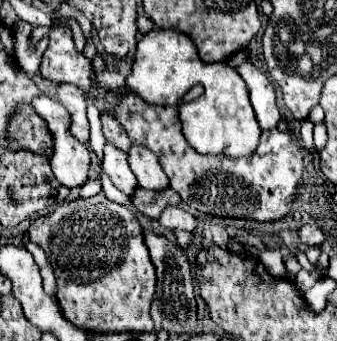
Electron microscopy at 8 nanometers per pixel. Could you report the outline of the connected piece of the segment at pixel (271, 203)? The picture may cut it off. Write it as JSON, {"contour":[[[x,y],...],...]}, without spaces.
{"contour":[[[128,93],[114,113],[128,131],[130,141],[146,145],[158,155],[170,187],[190,209],[218,217],[250,217],[256,221],[276,221],[288,215],[296,185],[302,179],[302,151],[288,133],[278,129],[262,131],[260,145],[250,159],[228,159],[224,155],[196,153],[182,135],[174,107],[152,107]]]}

